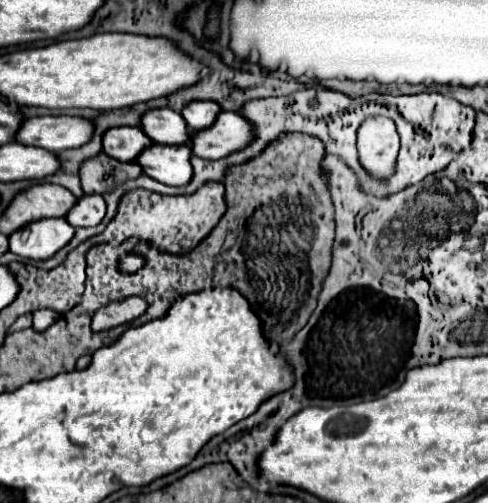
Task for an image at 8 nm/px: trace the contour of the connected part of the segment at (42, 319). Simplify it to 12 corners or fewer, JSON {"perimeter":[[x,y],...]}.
{"perimeter":[[52,309],[34,311],[34,329],[44,329],[58,319]]}

